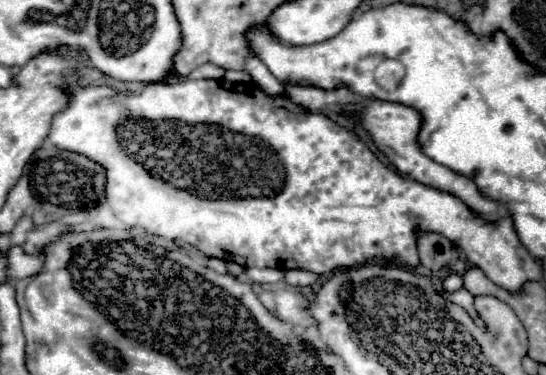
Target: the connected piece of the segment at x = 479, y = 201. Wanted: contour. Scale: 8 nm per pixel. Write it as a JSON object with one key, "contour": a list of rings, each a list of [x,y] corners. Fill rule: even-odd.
{"contour":[[[367,100],[365,106],[357,112],[359,116],[359,124],[369,132],[371,136],[371,142],[377,146],[377,150],[381,154],[385,154],[389,158],[389,162],[401,172],[401,174],[407,174],[409,178],[425,184],[425,186],[431,186],[431,188],[439,188],[439,190],[445,190],[445,192],[451,192],[453,196],[461,198],[481,220],[489,222],[489,224],[495,224],[499,220],[505,218],[503,210],[499,208],[497,202],[493,200],[487,200],[479,194],[477,186],[469,180],[469,178],[463,178],[459,174],[455,174],[453,170],[449,170],[447,166],[441,166],[437,162],[433,162],[429,156],[425,156],[417,144],[417,132],[421,128],[421,116],[417,110],[409,108],[409,106],[403,106],[403,104],[395,104],[395,102],[383,102],[383,100]]]}

